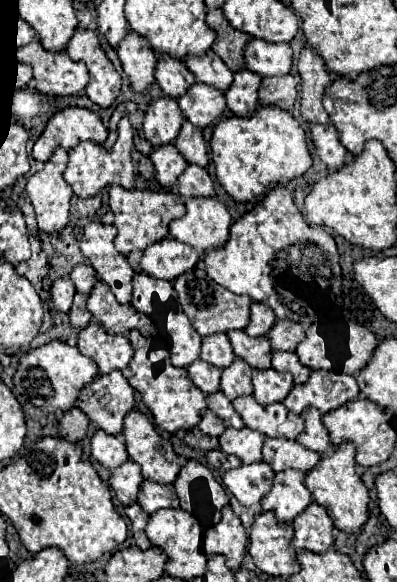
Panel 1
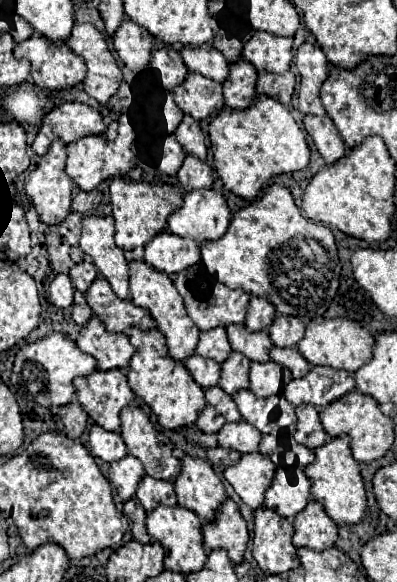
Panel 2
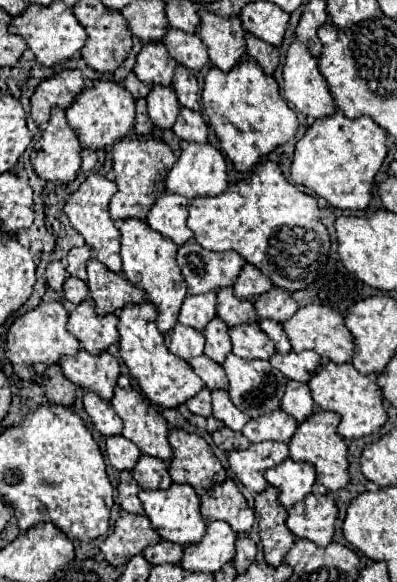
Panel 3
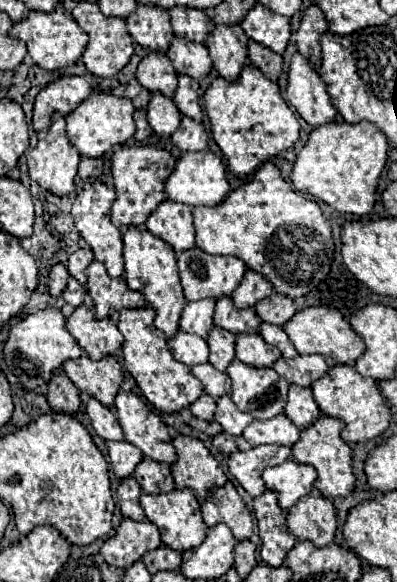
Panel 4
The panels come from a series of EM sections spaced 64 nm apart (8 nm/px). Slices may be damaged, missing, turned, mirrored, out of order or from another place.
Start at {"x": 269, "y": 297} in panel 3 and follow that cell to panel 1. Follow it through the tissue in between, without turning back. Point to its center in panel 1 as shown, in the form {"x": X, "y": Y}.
{"x": 285, "y": 336}

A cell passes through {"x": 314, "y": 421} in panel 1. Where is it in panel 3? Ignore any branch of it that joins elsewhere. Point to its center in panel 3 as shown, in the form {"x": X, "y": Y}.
{"x": 297, "y": 401}

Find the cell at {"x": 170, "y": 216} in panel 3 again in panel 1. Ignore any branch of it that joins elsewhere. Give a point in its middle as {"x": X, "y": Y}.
{"x": 167, "y": 260}

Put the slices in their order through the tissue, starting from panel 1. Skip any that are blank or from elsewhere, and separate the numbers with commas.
1, 2, 4, 3

